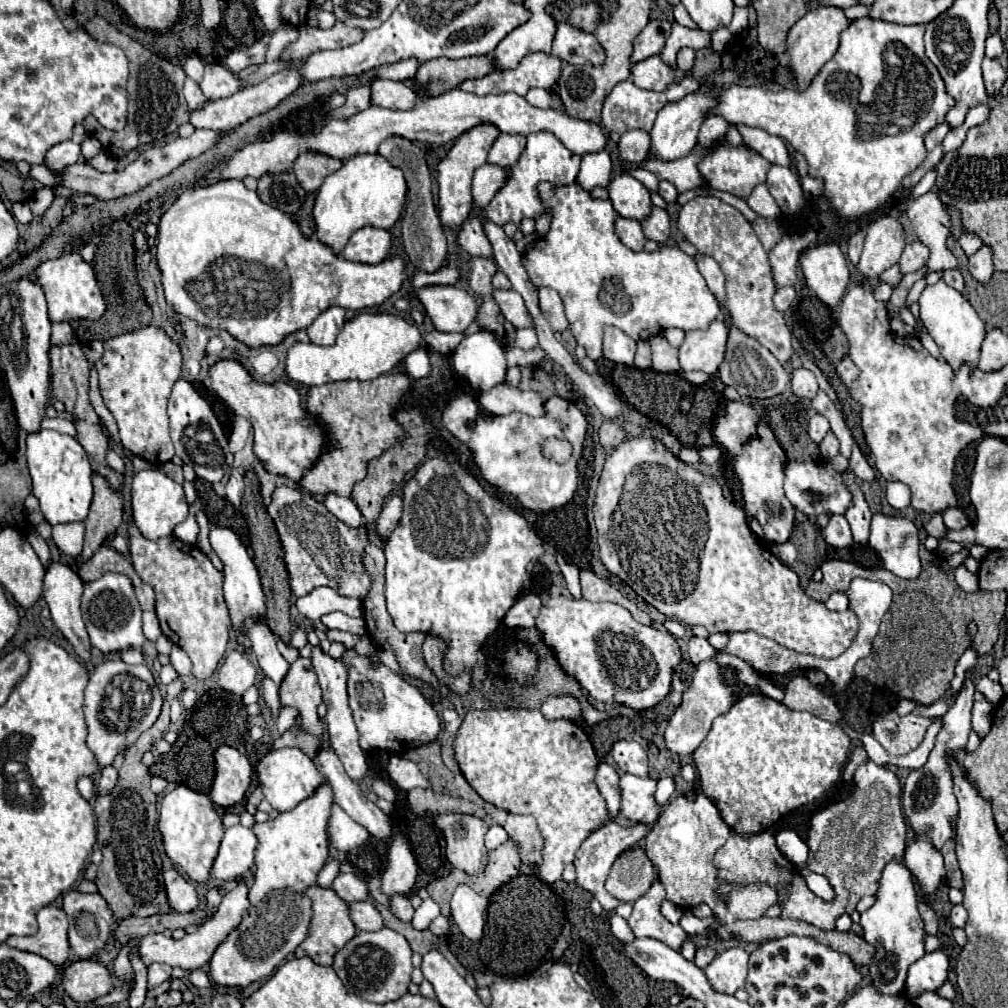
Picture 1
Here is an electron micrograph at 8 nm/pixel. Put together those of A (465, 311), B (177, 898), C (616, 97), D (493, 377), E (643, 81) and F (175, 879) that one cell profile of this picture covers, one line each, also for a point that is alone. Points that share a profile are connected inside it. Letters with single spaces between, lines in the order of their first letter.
A
B F
C
D
E

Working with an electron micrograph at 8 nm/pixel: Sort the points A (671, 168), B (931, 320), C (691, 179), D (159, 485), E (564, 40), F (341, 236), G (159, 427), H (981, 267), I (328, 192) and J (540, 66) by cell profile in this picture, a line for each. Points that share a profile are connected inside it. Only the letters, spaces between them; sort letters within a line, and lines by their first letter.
A C
B
D
E
F I
G
H
J

